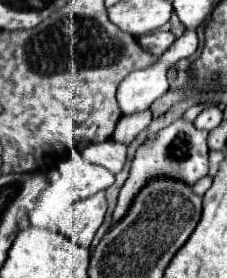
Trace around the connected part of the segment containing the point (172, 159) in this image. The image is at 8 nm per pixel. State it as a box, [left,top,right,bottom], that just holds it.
[112,117,208,225]

